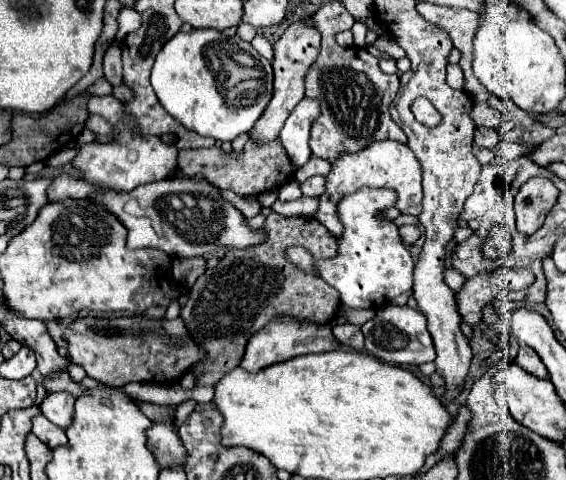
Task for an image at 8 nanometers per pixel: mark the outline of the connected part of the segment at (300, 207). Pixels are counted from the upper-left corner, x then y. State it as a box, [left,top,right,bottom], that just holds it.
[271,196,319,217]

